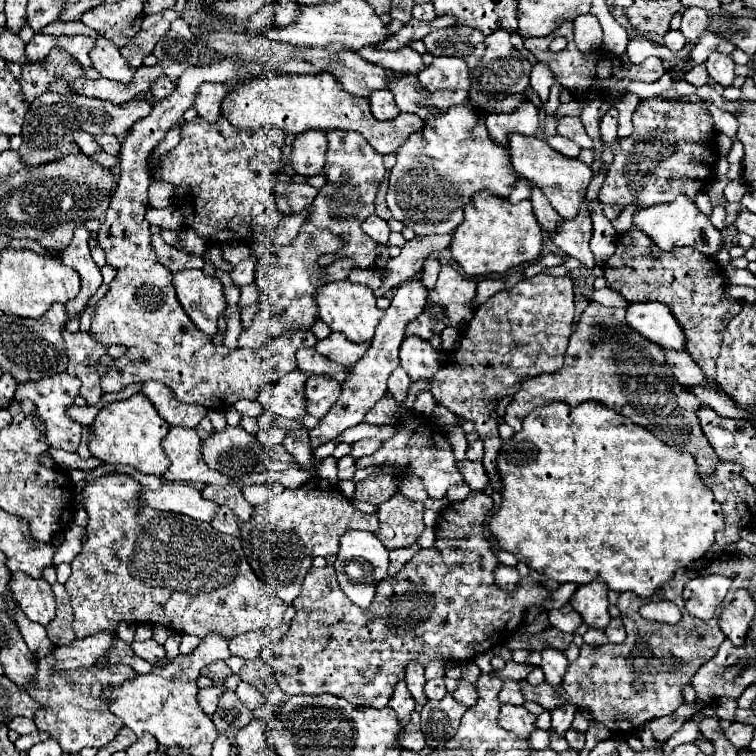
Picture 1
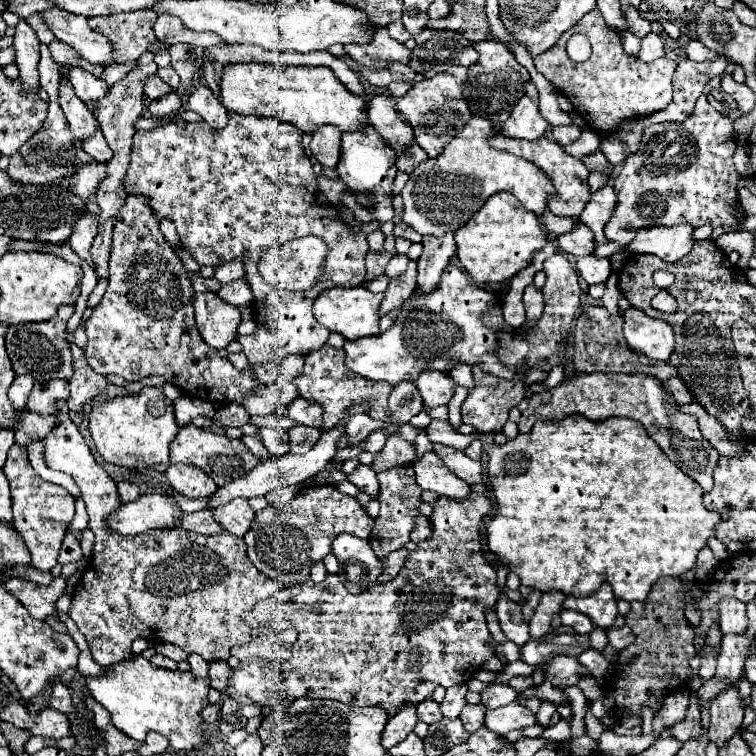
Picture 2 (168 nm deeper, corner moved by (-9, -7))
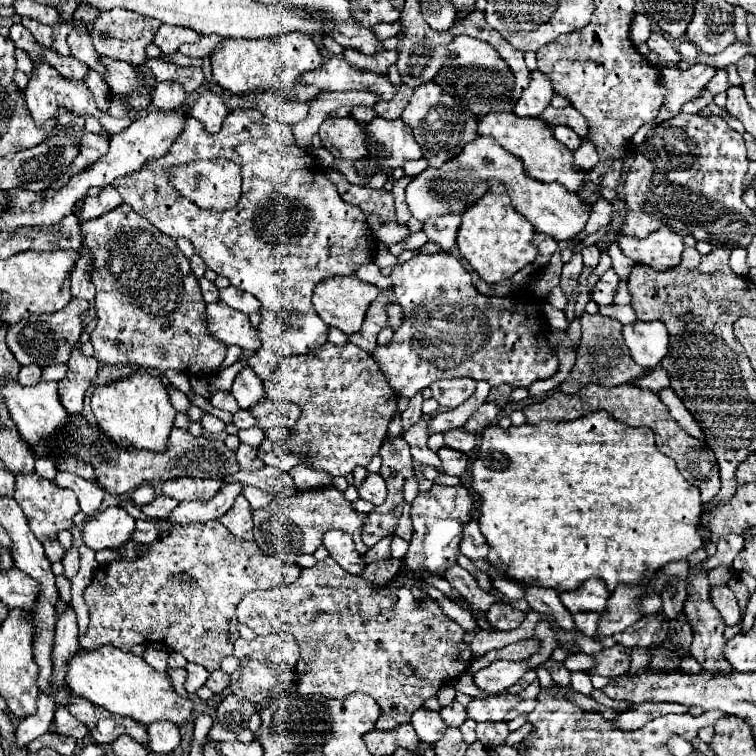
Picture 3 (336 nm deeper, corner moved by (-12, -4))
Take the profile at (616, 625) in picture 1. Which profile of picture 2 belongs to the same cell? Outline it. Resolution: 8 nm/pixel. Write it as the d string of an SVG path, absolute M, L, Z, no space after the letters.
M623 626L623 628L617 628L617 630L609 630L607 632L607 638L609 638L609 644L621 652L625 650L629 644L633 644L635 636L633 636L633 630L629 626Z

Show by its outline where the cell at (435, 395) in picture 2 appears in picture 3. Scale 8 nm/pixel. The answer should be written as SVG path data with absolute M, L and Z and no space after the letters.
M468 377L460 379L440 379L432 383L432 397L448 409L456 409L460 403L464 403L476 389L476 381Z

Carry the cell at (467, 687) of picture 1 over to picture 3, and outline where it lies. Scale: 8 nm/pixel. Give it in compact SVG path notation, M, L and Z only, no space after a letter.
M466 719L466 721L462 723L460 731L462 731L462 737L464 737L464 741L466 741L466 743L472 743L472 741L476 741L476 721L472 721L472 719Z

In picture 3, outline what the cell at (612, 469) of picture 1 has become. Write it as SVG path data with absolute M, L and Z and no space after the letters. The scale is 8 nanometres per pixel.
M588 413L580 419L560 421L560 423L548 421L544 425L520 425L520 427L510 427L510 429L492 425L484 429L478 457L472 463L472 487L482 497L480 507L478 507L478 521L480 521L480 531L492 549L488 555L490 561L494 565L498 563L506 565L508 575L526 585L552 587L560 593L580 587L590 577L600 577L610 591L614 591L616 585L620 583L644 585L660 567L672 561L682 561L704 545L704 539L700 535L700 517L702 517L700 489L692 487L682 477L676 463L656 449L654 433L648 427L628 427L620 421L612 421L612 417L608 417L606 413Z

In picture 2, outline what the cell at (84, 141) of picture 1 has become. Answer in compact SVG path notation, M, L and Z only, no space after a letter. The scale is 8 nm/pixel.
M61 74L61 78L59 78L59 104L61 104L65 116L67 116L69 124L71 124L71 132L79 140L85 140L89 134L93 134L97 130L95 116L77 98L77 94L73 92L73 86L65 78L65 74Z

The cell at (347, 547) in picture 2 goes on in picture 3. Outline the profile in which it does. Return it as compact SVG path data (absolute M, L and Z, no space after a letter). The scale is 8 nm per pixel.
M328 531L324 535L324 547L330 551L330 557L342 565L342 569L350 575L360 575L366 567L364 557L356 551L356 545L348 533Z

